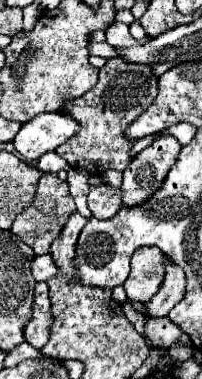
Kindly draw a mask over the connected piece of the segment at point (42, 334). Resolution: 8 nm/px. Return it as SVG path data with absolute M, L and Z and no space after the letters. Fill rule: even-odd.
M38 282L36 294L34 294L34 314L32 314L30 324L26 324L26 330L24 330L26 342L32 344L34 348L42 348L46 340L50 338L48 334L50 334L52 320L54 316L52 316L52 308L48 300L48 284Z

